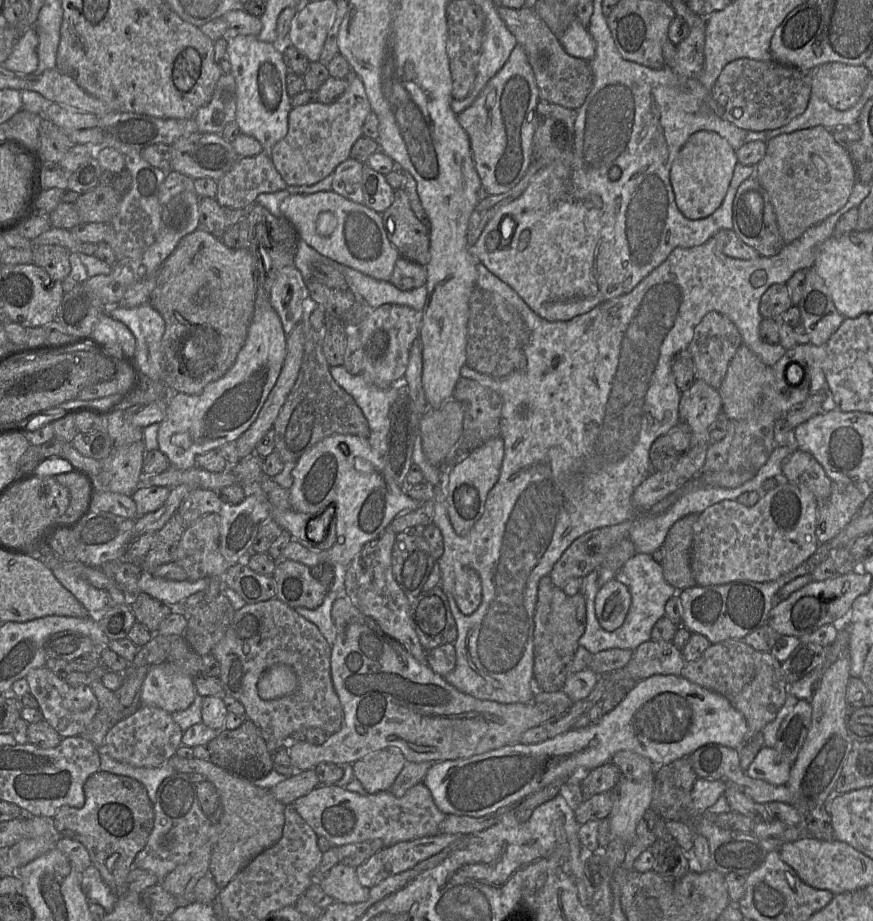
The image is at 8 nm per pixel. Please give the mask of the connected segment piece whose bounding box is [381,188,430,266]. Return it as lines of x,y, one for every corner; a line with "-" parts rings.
403,188
394,190
393,203
381,216
387,237
399,255
426,266
430,261
428,225
417,218

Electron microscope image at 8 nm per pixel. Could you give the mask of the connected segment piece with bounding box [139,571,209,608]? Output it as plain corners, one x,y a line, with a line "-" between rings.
143,571
139,581
139,591
161,600
171,607
178,608
190,595
199,591
205,591
209,584
209,578
196,581
182,580
172,581
156,578
152,573

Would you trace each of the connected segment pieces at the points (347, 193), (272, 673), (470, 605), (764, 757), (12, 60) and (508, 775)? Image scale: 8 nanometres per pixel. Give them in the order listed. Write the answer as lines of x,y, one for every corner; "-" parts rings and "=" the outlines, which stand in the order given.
349,157
334,170
332,190
356,203
364,204
362,171
364,164
=
276,664
261,675
257,690
263,700
273,700
291,694
297,684
297,676
291,667
=
463,568
458,573
453,596
464,615
471,615
477,610
482,601
482,584
474,569
=
763,746
745,773
752,779
780,786
787,784
791,767
791,764
782,760
775,748
=
29,28
20,36
2,67
20,75
33,74
38,66
37,46
37,33
34,28
=
652,675
637,682
626,697
597,724
571,729
537,744
511,744
464,759
437,761
429,768
422,783
430,790
437,807
446,815
480,818
518,805
531,794
556,781
565,781
578,769
593,770
610,762
615,753
632,751
650,759
655,766
687,758
707,744
739,749
747,732
744,716
724,696
692,683
683,676

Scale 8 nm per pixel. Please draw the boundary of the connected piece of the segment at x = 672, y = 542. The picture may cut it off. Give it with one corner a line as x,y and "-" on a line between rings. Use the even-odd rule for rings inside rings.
698,514
678,520
668,531
664,541
665,555
661,561
664,579
677,591
697,585
691,569
693,527

